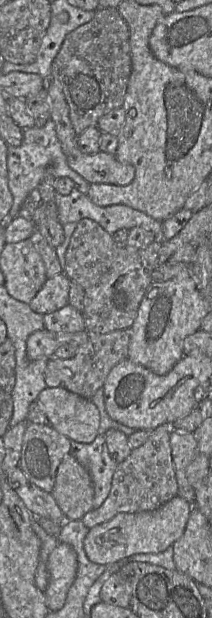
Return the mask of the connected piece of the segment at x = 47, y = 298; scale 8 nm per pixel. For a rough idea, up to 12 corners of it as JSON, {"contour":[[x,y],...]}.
{"contour":[[47,278],[29,303],[39,314],[66,306],[71,280]]}

